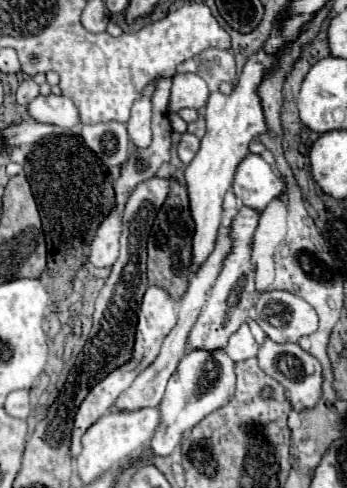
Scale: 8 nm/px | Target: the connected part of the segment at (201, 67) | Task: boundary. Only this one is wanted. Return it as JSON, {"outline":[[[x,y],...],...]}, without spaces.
{"outline":[[[205,49],[197,57],[181,63],[177,73],[195,73],[207,81],[211,91],[219,91],[219,83],[235,81],[235,57],[231,51]]]}

